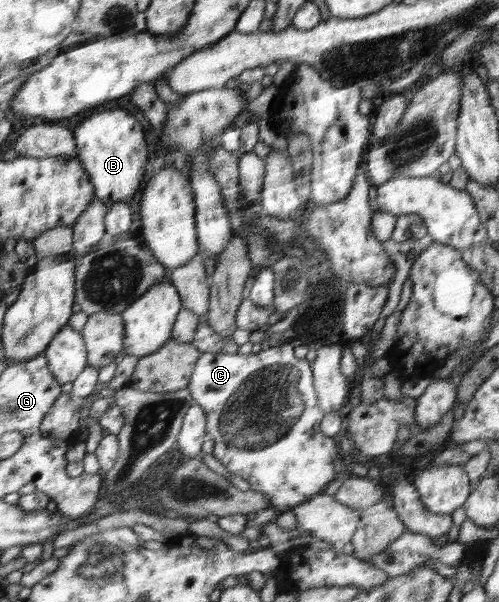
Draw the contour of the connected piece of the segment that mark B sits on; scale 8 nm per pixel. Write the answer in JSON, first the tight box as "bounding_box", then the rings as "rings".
{"bounding_box":[74,110,148,204],"rings":[[[122,110],[98,112],[86,118],[74,132],[77,155],[93,184],[96,200],[108,204],[129,202],[142,189],[146,182],[146,164],[148,164],[148,144],[144,128],[136,122],[134,116]]]}

